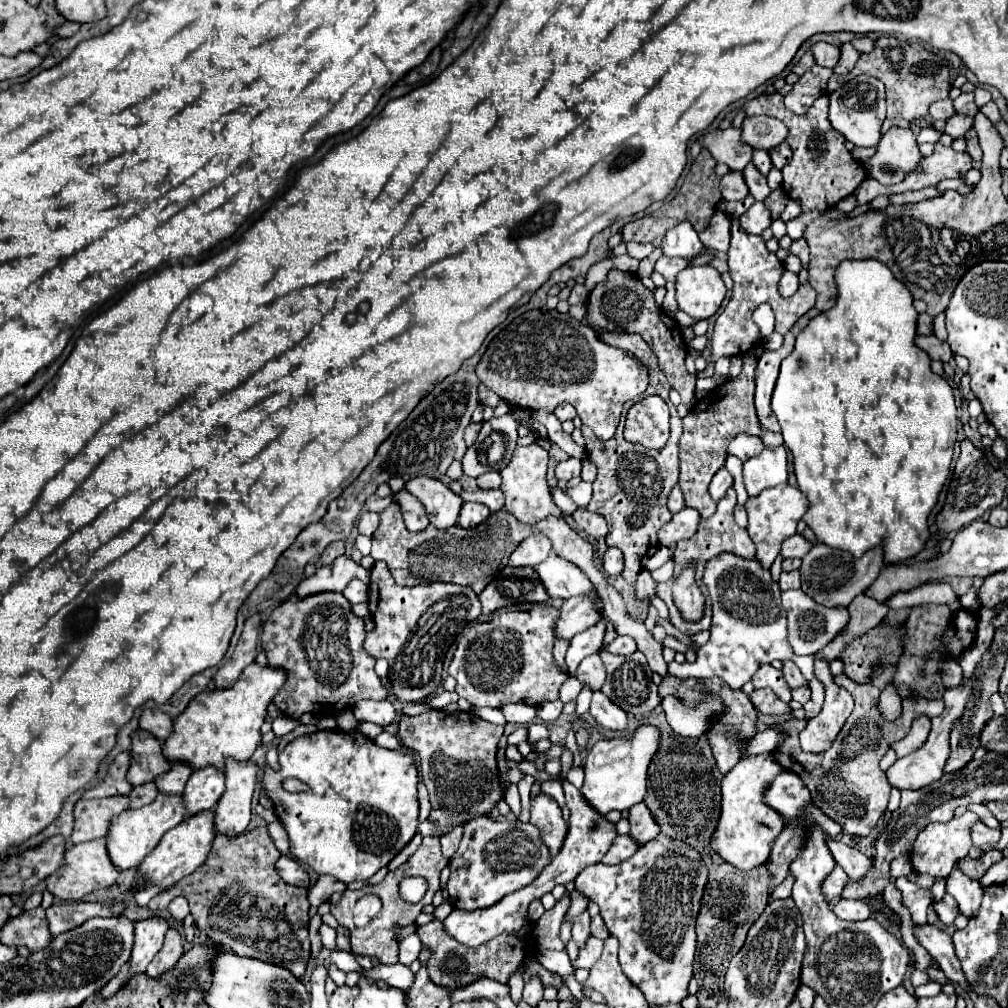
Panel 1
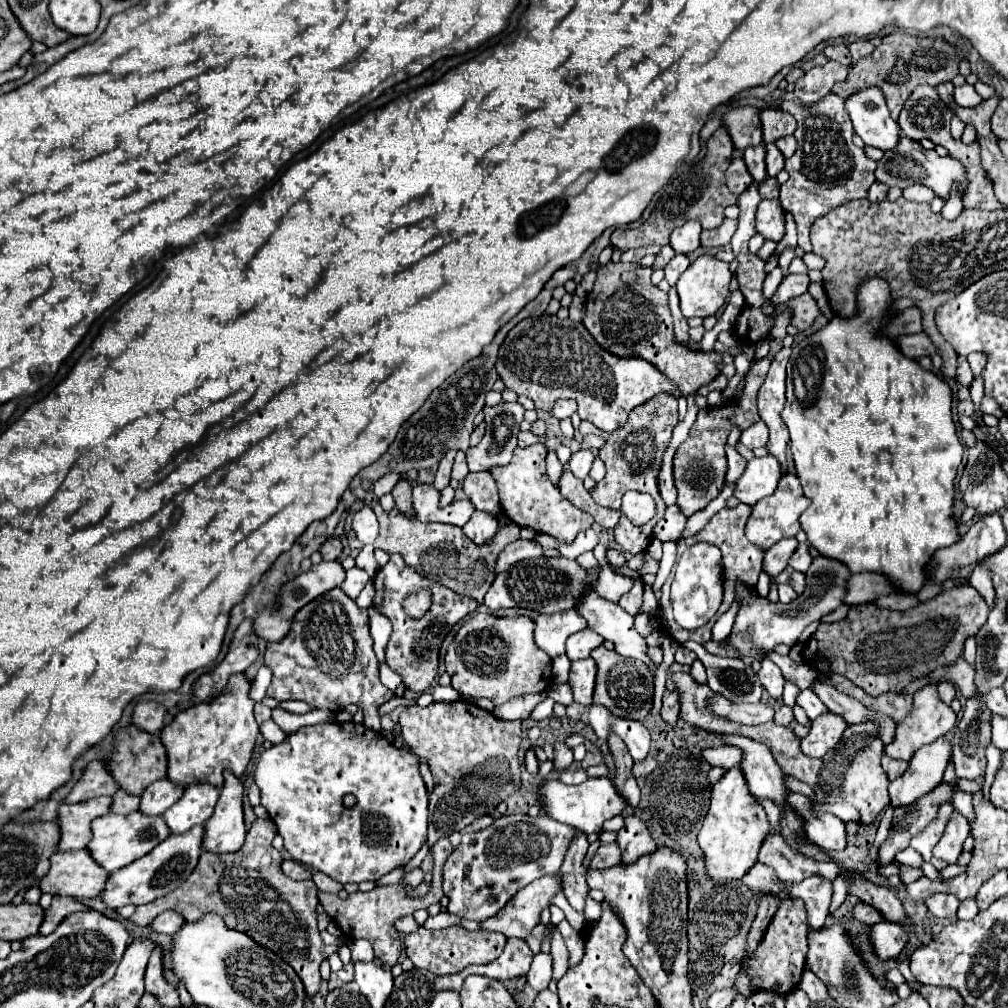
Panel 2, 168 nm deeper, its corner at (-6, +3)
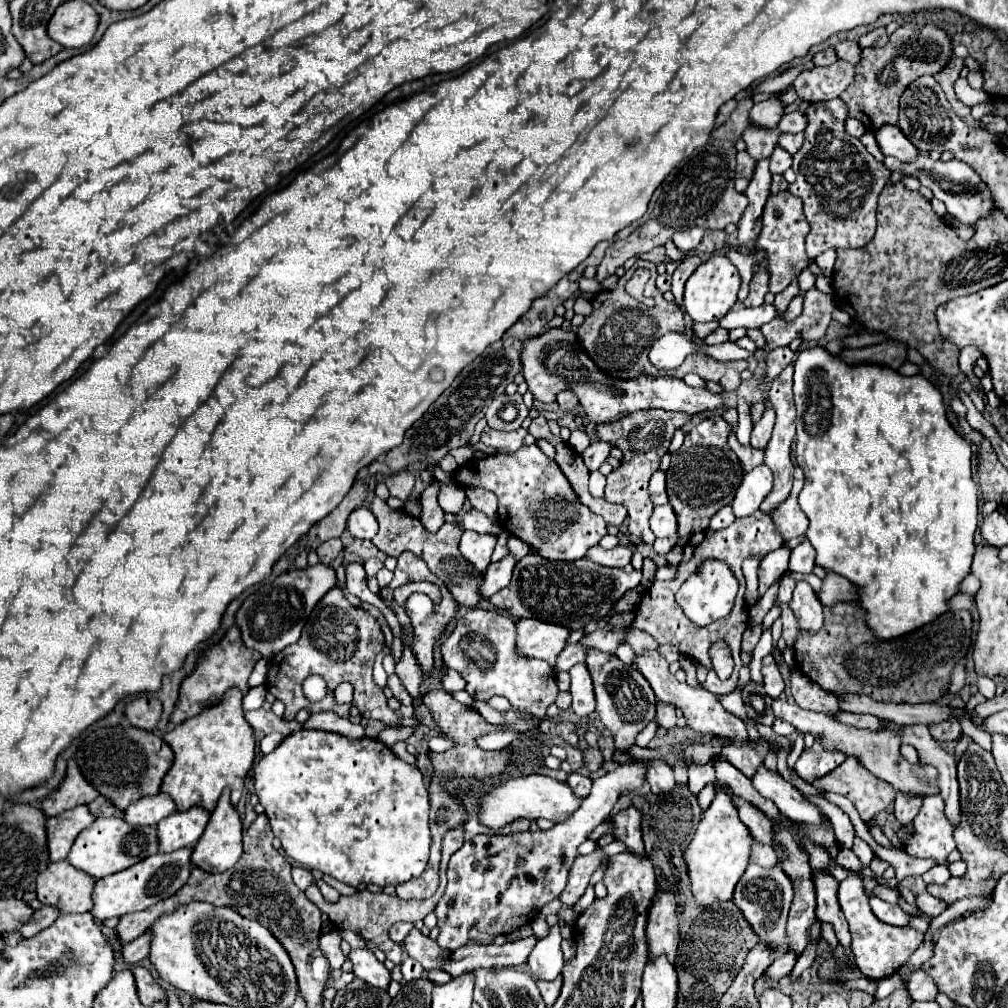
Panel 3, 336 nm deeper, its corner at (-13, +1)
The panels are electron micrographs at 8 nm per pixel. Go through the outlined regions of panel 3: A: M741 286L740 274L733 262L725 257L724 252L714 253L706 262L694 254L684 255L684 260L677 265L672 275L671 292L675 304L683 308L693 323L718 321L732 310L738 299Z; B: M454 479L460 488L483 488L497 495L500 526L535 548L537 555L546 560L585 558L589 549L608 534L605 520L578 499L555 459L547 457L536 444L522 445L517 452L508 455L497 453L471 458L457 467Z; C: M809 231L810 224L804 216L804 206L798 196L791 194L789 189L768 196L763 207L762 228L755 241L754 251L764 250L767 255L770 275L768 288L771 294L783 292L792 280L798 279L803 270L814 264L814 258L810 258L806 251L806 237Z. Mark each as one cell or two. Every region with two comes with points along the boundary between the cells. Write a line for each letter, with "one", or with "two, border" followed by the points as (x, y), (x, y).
A: two, border (702, 263), (684, 283), (683, 307)
B: one
C: one

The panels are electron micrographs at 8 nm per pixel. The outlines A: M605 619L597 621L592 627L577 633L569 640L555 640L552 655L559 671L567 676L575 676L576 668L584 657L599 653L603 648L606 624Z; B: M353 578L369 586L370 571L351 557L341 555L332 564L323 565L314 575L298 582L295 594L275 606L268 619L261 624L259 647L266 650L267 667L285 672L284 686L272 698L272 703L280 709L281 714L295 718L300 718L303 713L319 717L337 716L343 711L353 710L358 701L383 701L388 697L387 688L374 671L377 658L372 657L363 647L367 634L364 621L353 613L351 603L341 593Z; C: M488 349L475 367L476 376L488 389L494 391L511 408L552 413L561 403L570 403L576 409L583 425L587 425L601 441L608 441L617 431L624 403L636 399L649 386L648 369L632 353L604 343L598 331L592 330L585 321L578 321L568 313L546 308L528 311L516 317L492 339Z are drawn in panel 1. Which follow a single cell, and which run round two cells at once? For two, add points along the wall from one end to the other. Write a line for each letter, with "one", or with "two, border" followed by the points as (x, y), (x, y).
A: two, border (569, 640), (564, 655), (569, 675)
B: two, border (340, 592), (323, 591), (303, 598), (295, 593)
C: one

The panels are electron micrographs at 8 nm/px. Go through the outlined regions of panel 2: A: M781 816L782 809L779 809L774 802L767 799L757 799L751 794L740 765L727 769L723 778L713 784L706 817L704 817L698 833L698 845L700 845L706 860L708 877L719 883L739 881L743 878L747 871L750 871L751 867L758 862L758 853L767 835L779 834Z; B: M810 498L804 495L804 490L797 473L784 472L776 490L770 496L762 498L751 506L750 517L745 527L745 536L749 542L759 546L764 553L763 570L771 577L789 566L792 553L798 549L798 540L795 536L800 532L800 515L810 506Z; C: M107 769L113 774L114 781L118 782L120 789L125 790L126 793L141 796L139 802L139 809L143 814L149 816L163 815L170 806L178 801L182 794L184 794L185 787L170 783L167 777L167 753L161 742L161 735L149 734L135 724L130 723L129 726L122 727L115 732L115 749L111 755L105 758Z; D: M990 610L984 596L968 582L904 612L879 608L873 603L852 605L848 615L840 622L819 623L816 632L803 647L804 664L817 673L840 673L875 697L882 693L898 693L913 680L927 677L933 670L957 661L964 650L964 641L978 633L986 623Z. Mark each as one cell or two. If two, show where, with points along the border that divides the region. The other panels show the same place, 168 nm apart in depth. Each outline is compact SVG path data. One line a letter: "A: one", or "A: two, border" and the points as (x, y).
A: two, border (757, 799), (763, 807), (767, 819), (778, 827)
B: two, border (794, 537), (780, 539), (765, 553)
C: two, border (166, 777), (153, 781), (141, 795)
D: one

